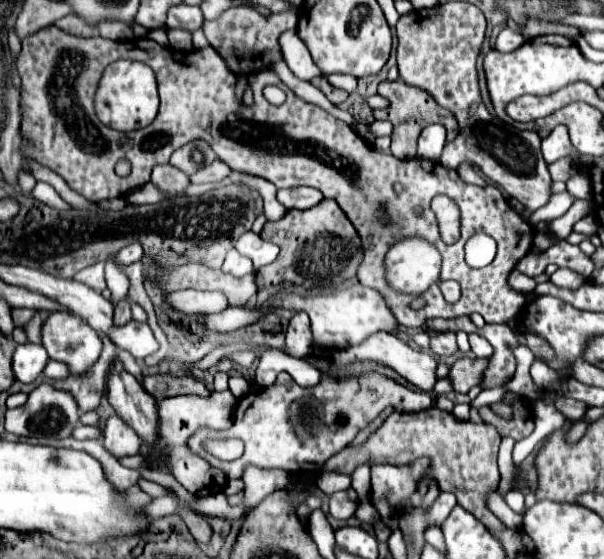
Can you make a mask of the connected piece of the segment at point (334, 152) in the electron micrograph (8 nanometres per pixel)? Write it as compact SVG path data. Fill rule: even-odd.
M55 25L23 39L17 69L21 75L23 99L23 155L31 155L41 165L53 169L73 191L89 201L99 203L127 195L149 181L153 165L169 163L169 157L177 147L185 145L189 139L205 139L215 149L217 157L233 171L263 177L277 189L309 185L319 189L325 197L335 199L361 237L363 261L357 269L359 283L385 293L389 307L393 307L393 313L403 327L421 329L429 319L455 319L473 311L481 313L485 323L509 323L527 301L527 293L509 285L509 275L531 251L535 229L507 205L507 199L497 187L469 185L459 179L455 169L447 169L437 161L419 157L397 159L367 145L345 121L299 99L271 69L265 69L257 83L253 81L255 101L253 105L245 105L235 95L235 73L229 71L227 63L213 47L205 47L197 53L183 53L159 47L147 37L127 43L103 37L83 39L65 33ZM121 57L143 61L153 67L161 97L155 121L145 129L129 133L103 125L95 113L95 95L87 95L87 87L97 87L105 67ZM265 85L281 87L287 93L287 101L279 107L271 105L261 93ZM25 139L33 145L25 145ZM123 157L129 159L133 167L129 177L119 177L113 169ZM393 183L401 183L405 191L397 195ZM435 195L447 195L455 199L459 207L461 237L453 245L447 245L441 239L437 217L429 207ZM413 207L427 207L427 211L415 215ZM475 233L485 233L497 241L497 257L483 269L473 269L465 263L463 247ZM403 237L421 237L439 249L443 257L441 281L455 279L461 283L459 303L447 303L439 285L433 283L429 291L421 293L421 297L427 299L427 305L413 311L409 301L415 295L389 287L385 277L385 253Z

